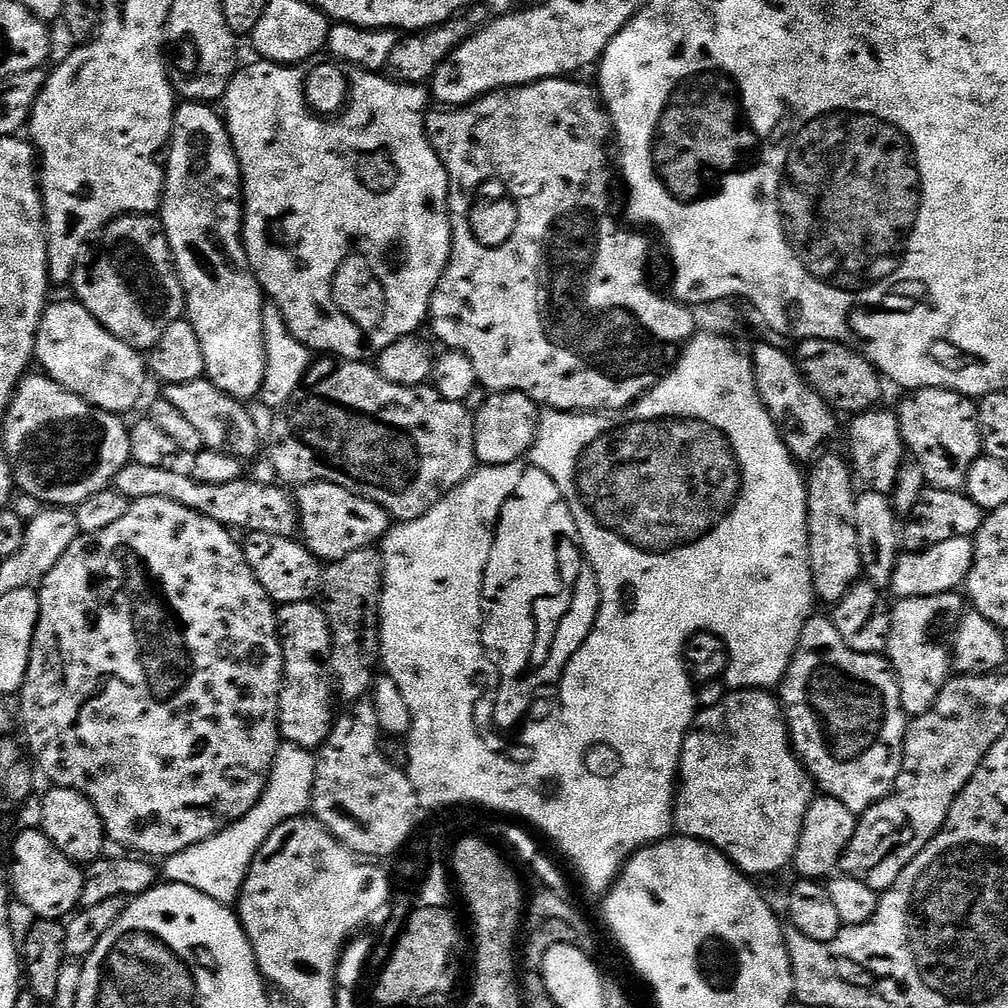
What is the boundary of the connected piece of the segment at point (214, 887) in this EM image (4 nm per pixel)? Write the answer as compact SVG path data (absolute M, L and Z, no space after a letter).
M281 743L280 749L276 751L272 773L268 776L268 784L256 805L243 818L234 821L221 832L215 832L210 838L178 854L163 857L163 879L169 884L190 886L220 904L235 905L239 901L240 890L246 882L250 866L258 850L262 850L266 838L270 838L270 834L274 834L282 822L303 816L311 809L315 773L316 756L309 749L297 744Z

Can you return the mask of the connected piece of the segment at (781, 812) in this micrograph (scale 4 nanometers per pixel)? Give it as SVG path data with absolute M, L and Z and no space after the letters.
M729 691L716 706L703 709L697 715L692 728L688 732L688 737L684 740L684 749L680 755L680 773L678 776L678 787L674 797L674 828L681 836L691 836L694 840L702 840L705 844L712 845L713 848L724 853L741 872L749 877L768 876L771 872L780 872L784 867L791 865L796 858L798 850L798 838L802 834L802 826L806 814L810 810L812 801L818 795L818 785L812 778L812 773L808 771L803 759L792 749L794 737L788 729L788 721L784 715L781 701L777 699L771 691Z

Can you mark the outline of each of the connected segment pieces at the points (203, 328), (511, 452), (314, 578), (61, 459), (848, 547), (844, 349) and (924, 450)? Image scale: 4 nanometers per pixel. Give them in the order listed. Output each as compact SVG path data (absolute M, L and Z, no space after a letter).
M184 102L177 107L172 117L172 139L166 149L166 171L164 174L164 195L158 209L160 221L164 223L164 233L170 242L172 258L176 261L176 273L180 276L180 284L184 287L186 301L186 316L191 320L194 330L198 334L198 342L202 342L204 355L204 370L207 379L218 388L241 402L251 401L259 397L263 385L263 376L266 374L267 350L264 348L263 308L266 303L264 291L252 273L248 255L244 249L244 177L240 175L240 163L228 133L228 126L224 123L221 113L215 107L204 102Z
M497 392L489 395L487 398L489 400L486 401L480 409L475 409L474 412L474 419L476 421L476 425L474 426L474 450L476 451L477 461L479 461L481 465L491 466L494 464L509 464L515 460L525 459L528 455L528 451L532 448L533 442L536 441L536 429L540 427L541 413L539 411L536 412L536 409L538 409L537 402L535 400L531 400L524 392Z
M264 531L249 533L245 539L242 547L248 565L273 605L307 604L317 599L322 588L322 564L304 543L291 536L266 534Z
M46 374L25 375L8 413L2 417L4 424L4 444L2 451L14 465L12 479L15 487L28 496L41 500L44 506L75 506L94 494L105 491L113 483L118 471L132 460L132 447L128 441L129 425L123 424L115 412L103 412L101 408L88 404L80 396L68 392L58 382Z
M821 455L815 461L815 468L811 474L809 473L807 486L808 486L808 532L809 532L809 552L811 554L811 566L812 566L812 585L816 588L816 595L821 601L824 600L828 603L828 606L835 606L840 600L846 596L853 587L861 579L863 565L863 547L860 543L860 530L857 526L857 493L852 490L852 476L847 464L838 456L824 456Z
M801 340L798 347L798 363L804 375L808 377L808 383L830 404L841 404L848 414L866 412L879 405L876 403L884 396L885 377L861 352L834 340Z
M917 388L898 407L900 429L907 451L920 459L926 475L937 488L965 487L974 461L981 459L984 434L978 404L971 396L945 388Z

